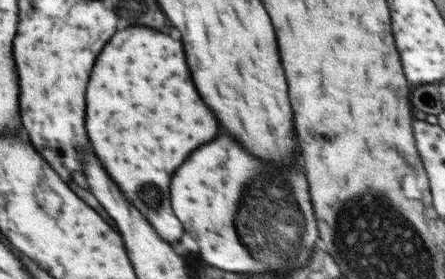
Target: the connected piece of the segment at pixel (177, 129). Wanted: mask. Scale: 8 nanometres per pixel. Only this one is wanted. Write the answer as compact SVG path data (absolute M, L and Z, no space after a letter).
M128 27L118 31L118 35L110 39L110 47L102 51L98 67L94 67L94 79L90 79L90 123L86 123L86 127L90 127L96 157L102 167L114 175L114 183L122 187L126 199L130 199L130 203L134 203L134 207L138 207L138 211L142 211L142 215L158 227L158 235L162 239L181 246L182 239L190 233L184 231L177 212L172 213L170 179L194 149L218 135L218 121L204 105L192 83L182 43L146 27Z

